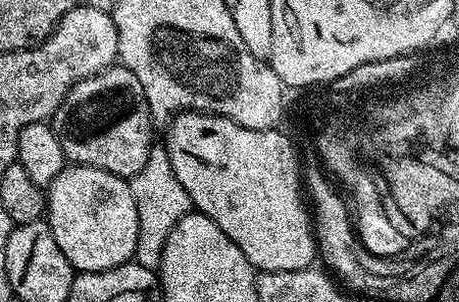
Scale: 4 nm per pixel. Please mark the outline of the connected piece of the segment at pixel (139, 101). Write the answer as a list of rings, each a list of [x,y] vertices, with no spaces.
[[[122,66],[109,67],[103,72],[98,72],[96,76],[90,76],[74,84],[65,94],[61,106],[57,106],[49,123],[57,134],[57,142],[61,142],[61,150],[68,161],[93,166],[97,170],[109,170],[109,174],[117,174],[124,178],[135,176],[137,170],[145,166],[145,158],[149,158],[153,147],[153,121],[145,90],[141,90],[137,74]]]

